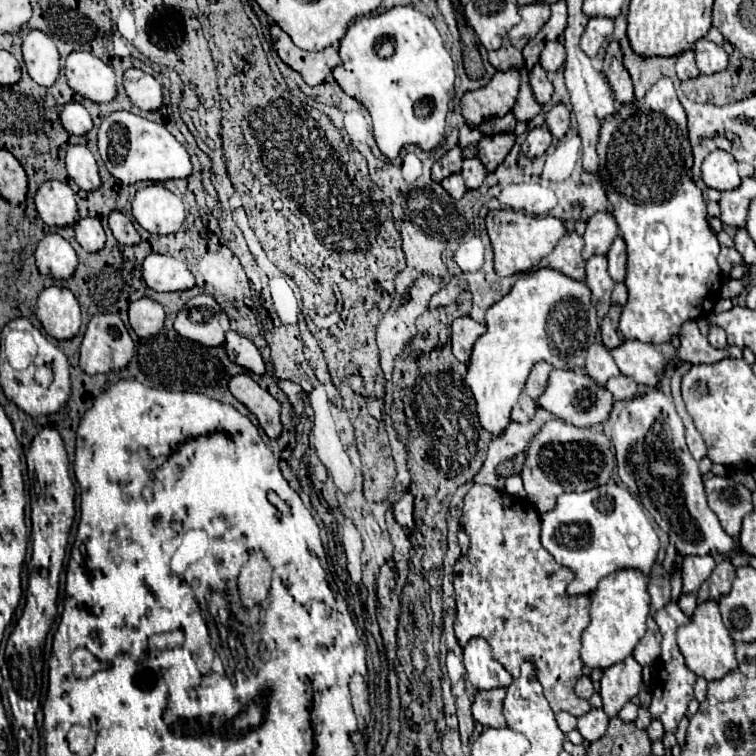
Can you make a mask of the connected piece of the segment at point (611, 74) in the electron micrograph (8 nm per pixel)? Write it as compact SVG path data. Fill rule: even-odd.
M610 42L606 48L606 56L604 56L604 66L602 72L614 92L614 100L622 106L628 106L628 102L634 102L634 88L632 88L632 80L630 74L626 72L626 68L622 66L622 54L620 54L620 46L618 42Z

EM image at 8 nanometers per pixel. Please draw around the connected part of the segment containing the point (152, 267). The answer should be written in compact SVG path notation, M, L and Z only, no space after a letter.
M150 254L142 264L144 282L156 292L178 292L194 288L194 274L184 262L168 254Z

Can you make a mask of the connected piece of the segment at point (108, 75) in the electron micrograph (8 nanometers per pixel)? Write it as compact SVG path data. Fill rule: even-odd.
M72 52L66 60L68 84L82 98L92 102L112 102L116 98L116 74L110 64L90 52Z

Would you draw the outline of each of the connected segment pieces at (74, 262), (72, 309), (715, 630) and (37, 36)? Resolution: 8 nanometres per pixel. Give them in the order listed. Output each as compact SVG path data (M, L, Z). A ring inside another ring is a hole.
M46 234L40 240L34 256L40 274L56 280L70 278L78 266L78 254L60 234Z
M50 286L38 296L36 318L52 338L70 340L80 328L80 306L68 288Z
M704 602L702 606L698 606L696 612L692 614L692 622L678 628L678 646L686 658L686 666L698 676L706 678L708 682L720 680L738 668L736 646L734 646L732 636L728 634L728 628L722 622L716 602Z
M28 30L22 42L28 74L40 86L54 86L60 74L60 54L54 42L40 30Z

